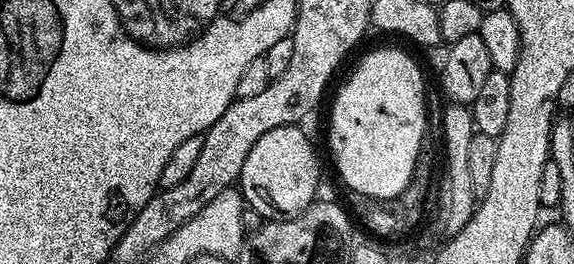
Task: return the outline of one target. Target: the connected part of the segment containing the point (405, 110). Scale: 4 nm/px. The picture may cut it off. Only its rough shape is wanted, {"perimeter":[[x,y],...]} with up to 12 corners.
{"perimeter":[[368,51],[330,110],[343,184],[400,196],[425,134],[426,82]]}

